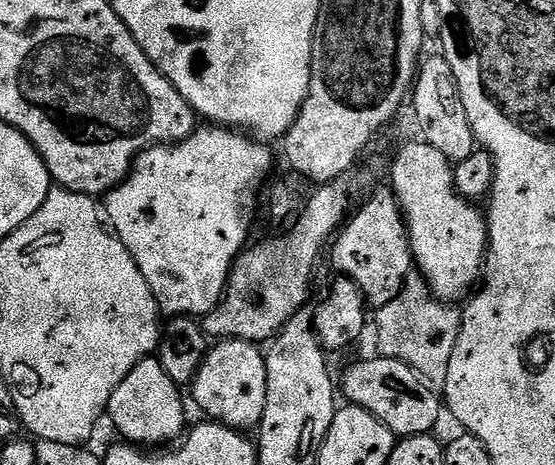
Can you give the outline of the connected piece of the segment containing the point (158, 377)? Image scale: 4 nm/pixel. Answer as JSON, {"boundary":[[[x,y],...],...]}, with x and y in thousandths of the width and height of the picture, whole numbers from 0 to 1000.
{"boundary":[[[286,768],[259,770],[245,785],[241,800],[234,800],[234,809],[227,809],[227,817],[205,834],[191,890],[196,901],[202,897],[225,953],[254,963],[295,963],[315,953],[335,925],[332,856],[324,847],[330,847],[326,832],[299,809],[299,791],[292,791]]]}

